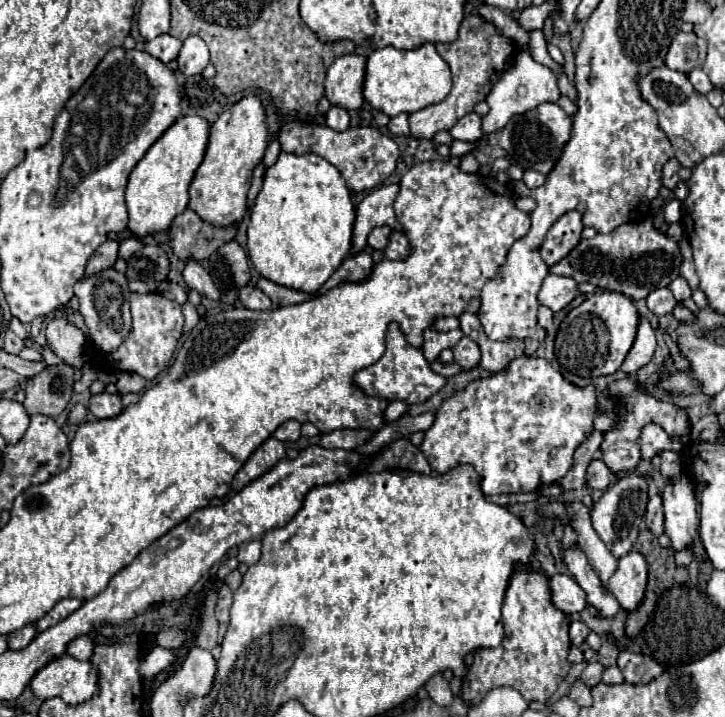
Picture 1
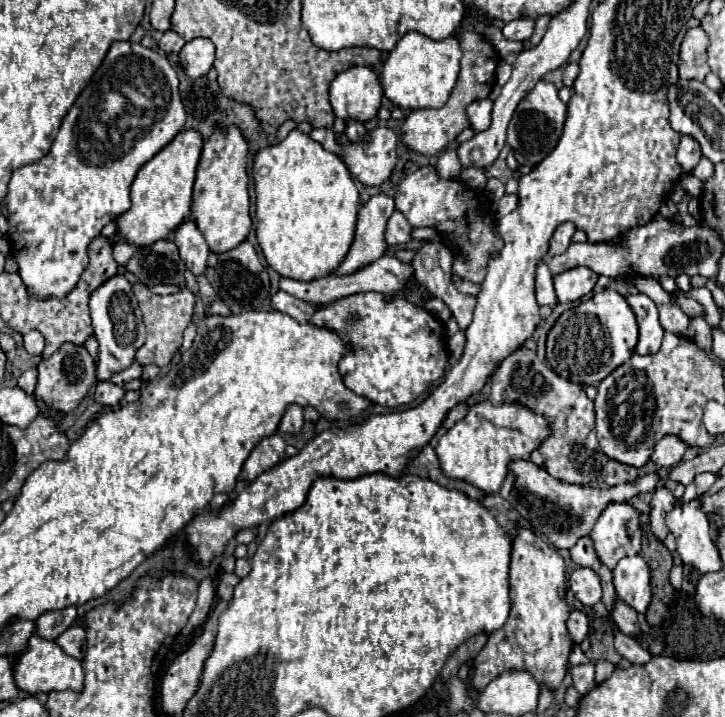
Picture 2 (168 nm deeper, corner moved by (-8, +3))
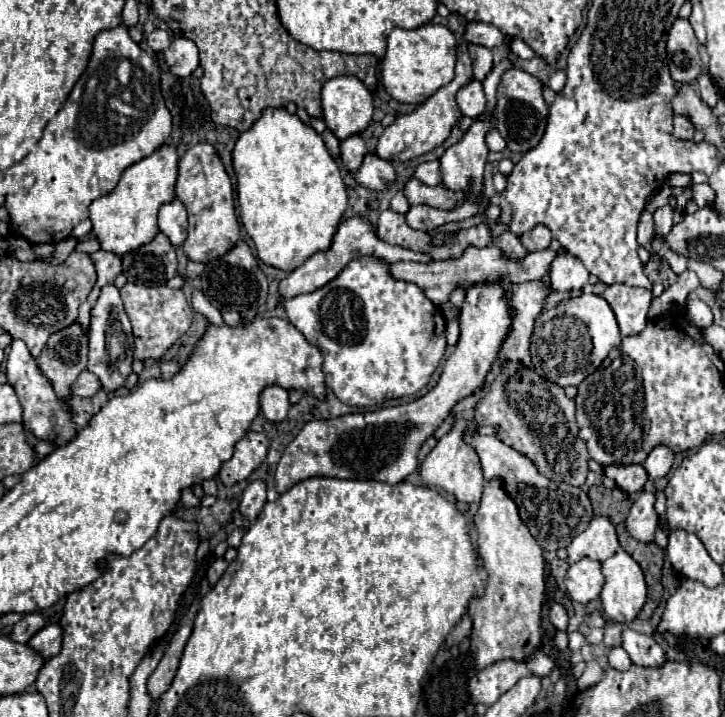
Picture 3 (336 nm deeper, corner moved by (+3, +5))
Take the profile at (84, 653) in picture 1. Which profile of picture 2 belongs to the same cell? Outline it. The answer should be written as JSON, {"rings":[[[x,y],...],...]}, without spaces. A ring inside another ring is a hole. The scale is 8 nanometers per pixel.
{"rings":[[[71,626],[67,628],[67,632],[63,632],[57,640],[55,640],[69,656],[83,660],[85,658],[85,650],[87,650],[87,638],[85,638],[85,630],[81,626]]]}

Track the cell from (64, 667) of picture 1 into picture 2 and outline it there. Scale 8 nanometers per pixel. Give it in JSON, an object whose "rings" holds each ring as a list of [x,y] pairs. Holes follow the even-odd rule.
{"rings":[[[39,636],[31,638],[31,644],[25,654],[21,654],[13,666],[15,672],[15,682],[19,690],[25,690],[29,694],[37,692],[53,692],[53,690],[73,690],[81,692],[85,686],[85,672],[81,666],[81,660],[67,656],[63,648],[57,642],[43,640]]]}

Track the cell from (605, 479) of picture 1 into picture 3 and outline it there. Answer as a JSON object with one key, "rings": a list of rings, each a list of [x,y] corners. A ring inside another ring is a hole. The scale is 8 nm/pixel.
{"rings":[[[632,464],[632,466],[606,466],[604,474],[612,478],[622,490],[628,494],[644,490],[648,482],[648,472],[644,470],[642,464]]]}

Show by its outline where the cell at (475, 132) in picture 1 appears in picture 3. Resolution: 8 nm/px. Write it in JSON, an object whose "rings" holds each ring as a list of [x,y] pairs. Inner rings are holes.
{"rings":[[[470,80],[466,86],[462,86],[456,94],[456,102],[458,108],[464,116],[470,118],[478,118],[484,108],[486,108],[486,98],[484,98],[484,90],[482,90],[482,82],[478,80]]]}

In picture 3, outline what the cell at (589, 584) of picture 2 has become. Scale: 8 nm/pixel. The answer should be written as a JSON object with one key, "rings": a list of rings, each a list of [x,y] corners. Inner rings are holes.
{"rings":[[[582,558],[568,568],[566,588],[572,602],[588,604],[590,600],[600,596],[602,586],[604,586],[604,574],[602,574],[600,562]]]}

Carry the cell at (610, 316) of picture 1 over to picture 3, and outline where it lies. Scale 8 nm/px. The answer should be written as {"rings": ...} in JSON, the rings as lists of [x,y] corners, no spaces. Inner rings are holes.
{"rings":[[[582,294],[560,302],[538,316],[532,334],[532,368],[558,386],[578,386],[588,374],[592,374],[608,352],[620,346],[620,330],[612,308],[598,294]],[[566,324],[566,326],[564,326]]]}

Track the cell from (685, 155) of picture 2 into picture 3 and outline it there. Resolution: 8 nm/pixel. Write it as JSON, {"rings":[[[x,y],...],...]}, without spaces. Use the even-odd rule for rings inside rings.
{"rings":[[[682,114],[674,116],[674,136],[676,138],[692,140],[694,132],[696,132],[696,128],[694,128],[694,124],[692,124],[692,120],[688,116],[682,116]]]}

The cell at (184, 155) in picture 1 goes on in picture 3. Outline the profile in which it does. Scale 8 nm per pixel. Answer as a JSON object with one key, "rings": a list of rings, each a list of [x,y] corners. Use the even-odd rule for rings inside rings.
{"rings":[[[162,146],[154,154],[126,168],[116,188],[90,204],[92,232],[100,242],[100,248],[124,256],[148,242],[158,234],[158,208],[174,198],[174,184],[178,176],[178,154],[174,146]]]}

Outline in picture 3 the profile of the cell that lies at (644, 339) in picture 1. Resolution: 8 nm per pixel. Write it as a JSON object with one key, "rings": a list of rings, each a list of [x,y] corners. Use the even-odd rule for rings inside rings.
{"rings":[[[606,286],[600,294],[610,304],[612,312],[616,314],[618,326],[622,336],[640,334],[648,322],[646,312],[650,308],[652,292],[648,288],[634,288],[634,286]]]}

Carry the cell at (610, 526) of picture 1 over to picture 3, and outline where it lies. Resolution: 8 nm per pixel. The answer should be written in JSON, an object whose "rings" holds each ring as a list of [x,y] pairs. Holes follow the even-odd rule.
{"rings":[[[596,516],[590,522],[590,526],[568,544],[566,562],[574,564],[574,562],[578,562],[584,556],[588,556],[592,560],[598,560],[598,562],[604,562],[618,548],[620,548],[618,536],[616,536],[616,530],[614,530],[610,518]]]}

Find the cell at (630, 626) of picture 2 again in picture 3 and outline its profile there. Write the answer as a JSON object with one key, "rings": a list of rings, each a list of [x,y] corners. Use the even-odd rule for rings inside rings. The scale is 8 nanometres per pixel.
{"rings":[[[626,628],[622,634],[622,646],[628,652],[628,656],[632,658],[632,662],[638,666],[658,668],[668,660],[664,648],[652,636],[638,634],[630,628]]]}

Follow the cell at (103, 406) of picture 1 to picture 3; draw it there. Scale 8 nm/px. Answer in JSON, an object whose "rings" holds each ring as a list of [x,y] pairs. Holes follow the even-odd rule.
{"rings":[[[84,370],[84,372],[80,372],[80,376],[76,378],[76,382],[72,384],[72,390],[70,390],[70,392],[72,392],[72,396],[90,398],[90,396],[94,396],[98,390],[100,390],[98,378],[96,378],[92,372]]]}

